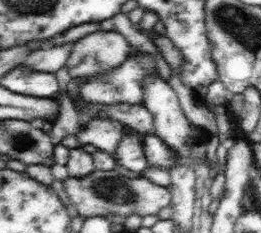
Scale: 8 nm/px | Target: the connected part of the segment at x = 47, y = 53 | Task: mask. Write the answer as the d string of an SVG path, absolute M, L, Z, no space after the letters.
M63 44L33 50L26 57L25 67L34 71L56 74L60 69L67 67L71 49L72 44Z

